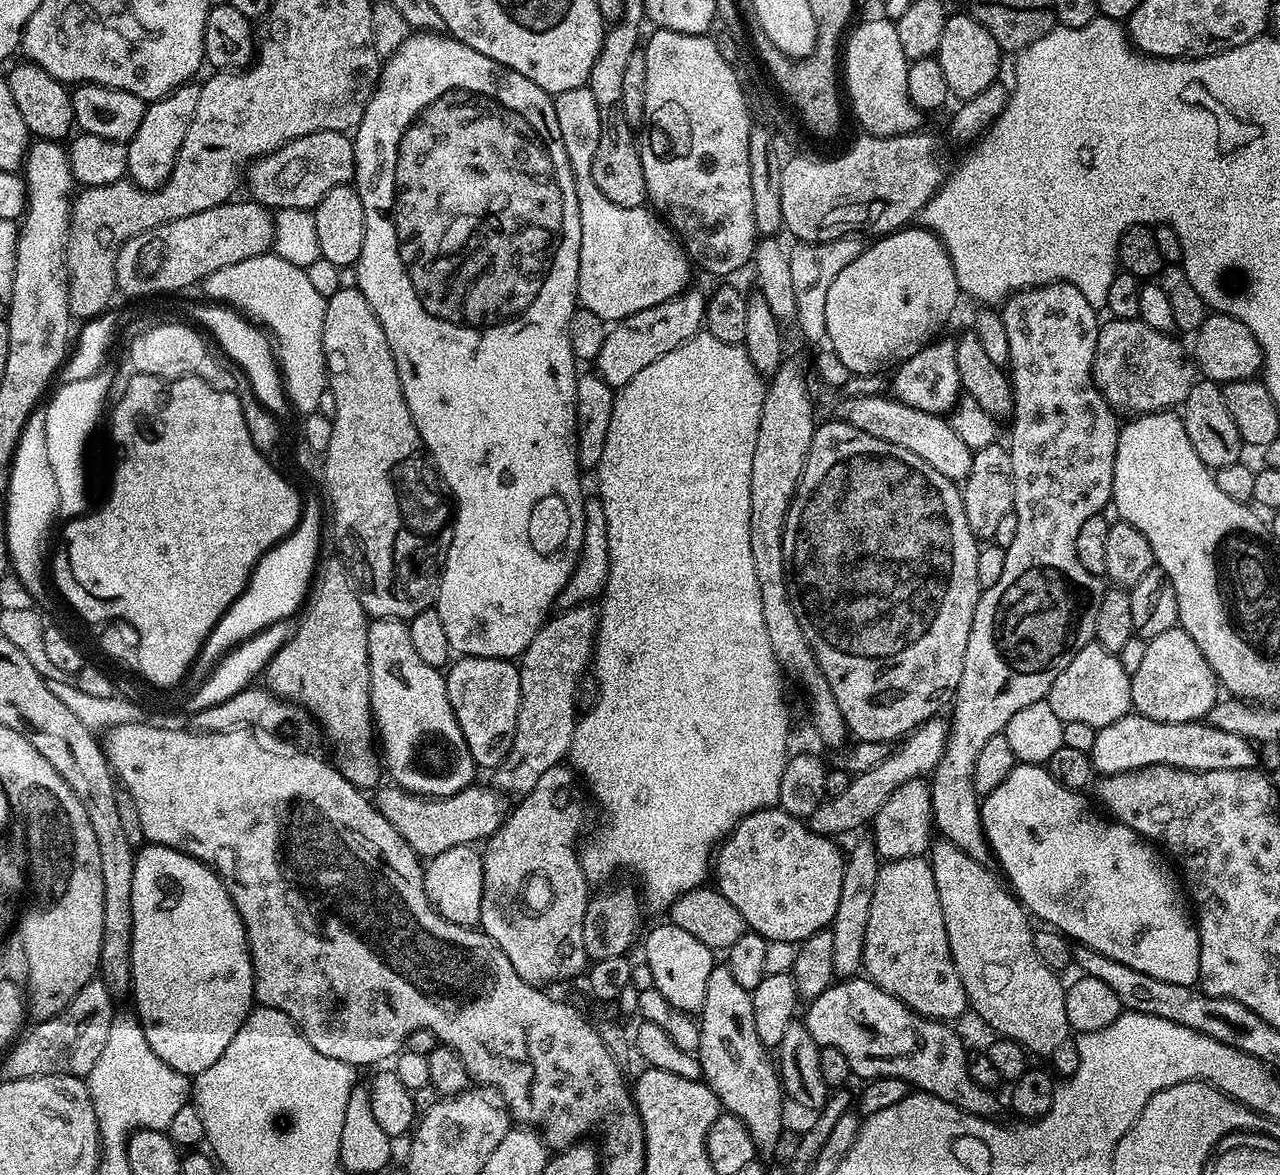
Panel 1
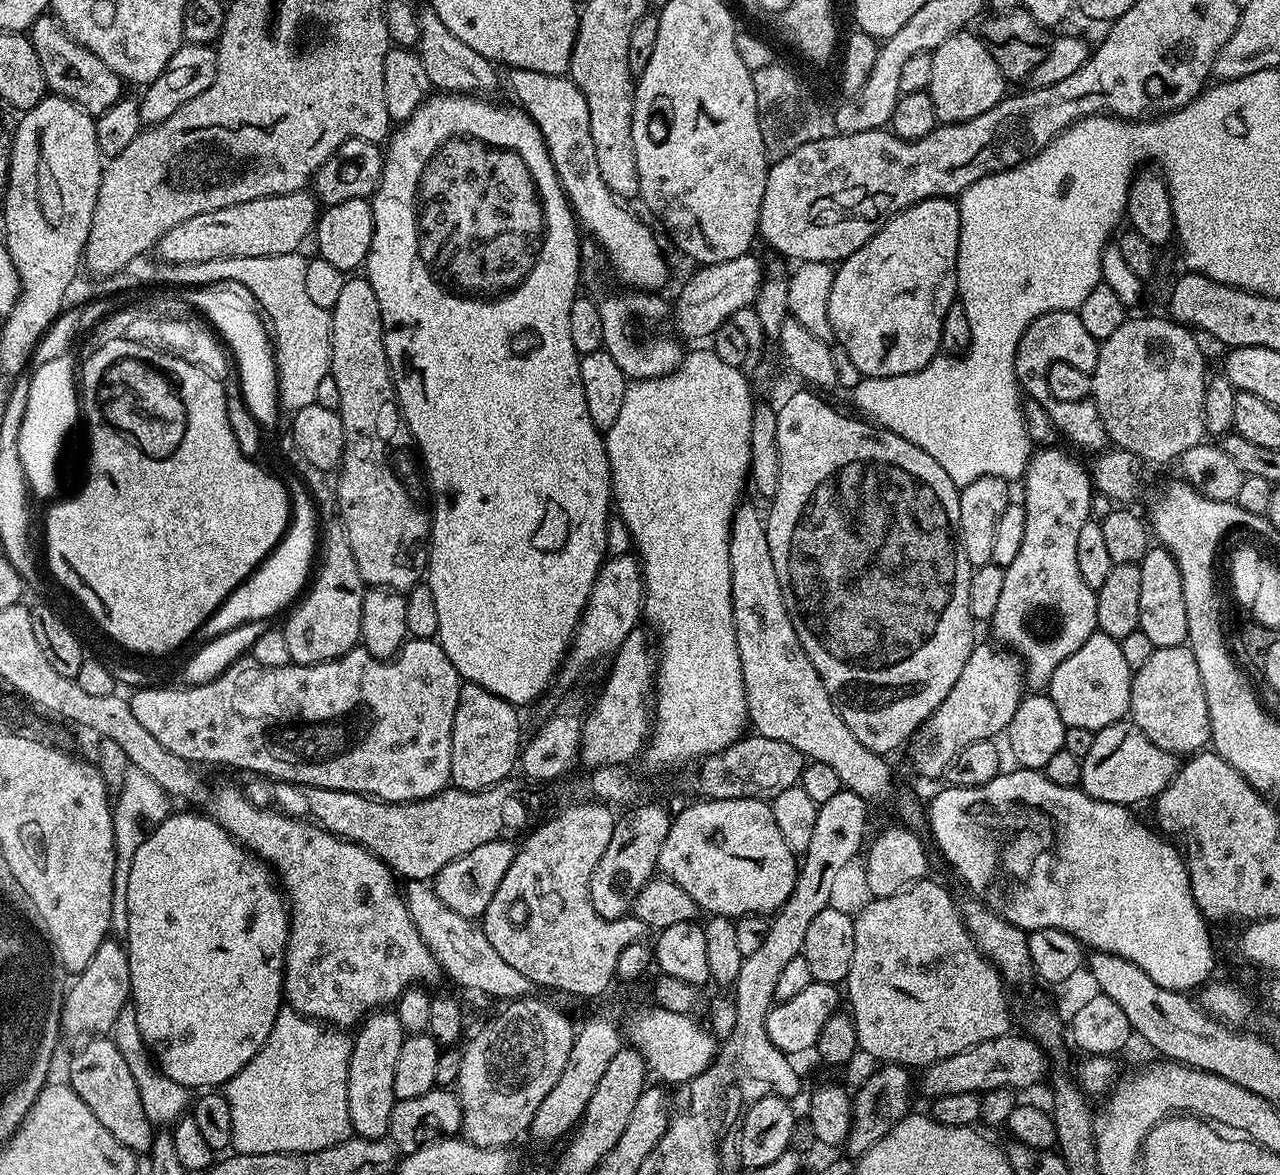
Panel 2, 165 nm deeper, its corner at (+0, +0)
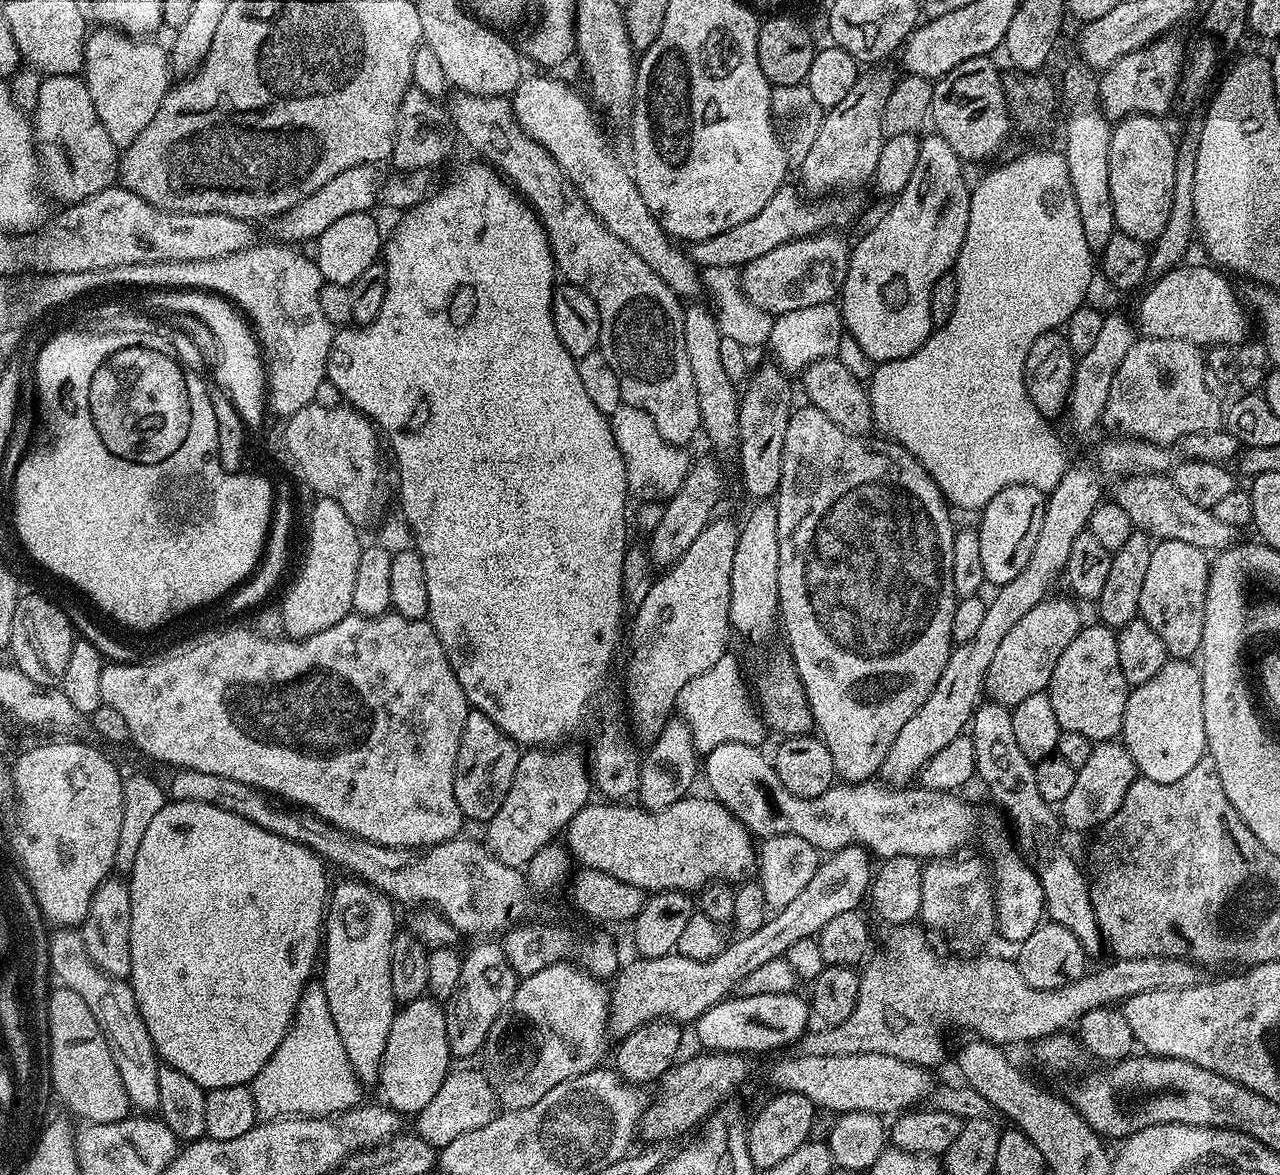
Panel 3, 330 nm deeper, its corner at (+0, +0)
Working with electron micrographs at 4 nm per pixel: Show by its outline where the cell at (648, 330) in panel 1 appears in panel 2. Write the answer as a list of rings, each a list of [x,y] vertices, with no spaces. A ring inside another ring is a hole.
[[[749,254],[739,256],[730,262],[718,262],[697,267],[696,273],[680,288],[680,297],[670,312],[671,323],[676,323],[675,331],[685,341],[711,338],[722,325],[733,319],[736,311],[755,305],[760,283],[764,281],[762,264]]]

